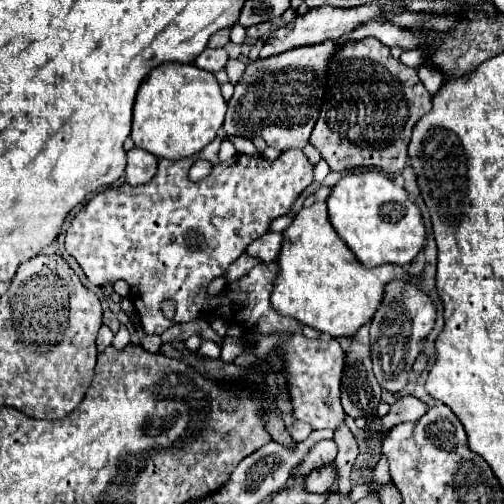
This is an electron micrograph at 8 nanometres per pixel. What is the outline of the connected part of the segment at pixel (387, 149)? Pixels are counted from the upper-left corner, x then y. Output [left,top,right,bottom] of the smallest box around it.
[311,37,431,173]

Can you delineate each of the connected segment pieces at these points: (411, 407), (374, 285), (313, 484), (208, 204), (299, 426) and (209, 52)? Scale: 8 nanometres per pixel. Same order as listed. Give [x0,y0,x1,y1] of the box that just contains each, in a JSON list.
[[377,397,429,431],[271,203,407,337],[305,469,333,493],[65,137,313,335],[287,423,311,441],[195,47,229,73]]

